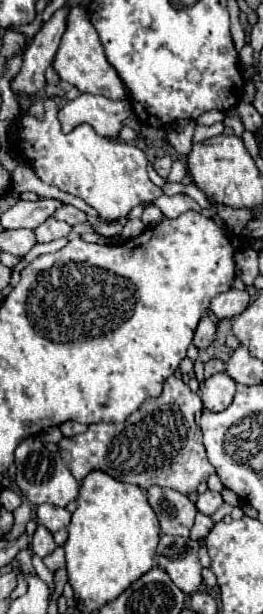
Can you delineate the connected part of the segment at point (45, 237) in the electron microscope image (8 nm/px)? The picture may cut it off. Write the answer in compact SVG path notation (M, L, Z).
M50 217L48 221L44 221L40 227L34 229L36 233L36 243L50 243L54 239L60 239L60 237L68 237L72 231L72 227L64 221L58 221L54 217Z

